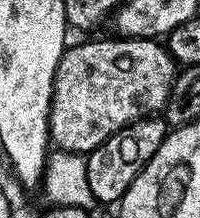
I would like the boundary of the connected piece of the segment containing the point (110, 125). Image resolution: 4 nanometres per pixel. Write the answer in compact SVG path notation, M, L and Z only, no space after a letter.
M111 37L101 42L84 42L81 46L69 45L60 57L52 85L52 111L48 113L48 137L57 150L69 150L72 154L87 156L131 122L159 115L163 111L176 78L177 63L172 61L167 49L159 41Z

